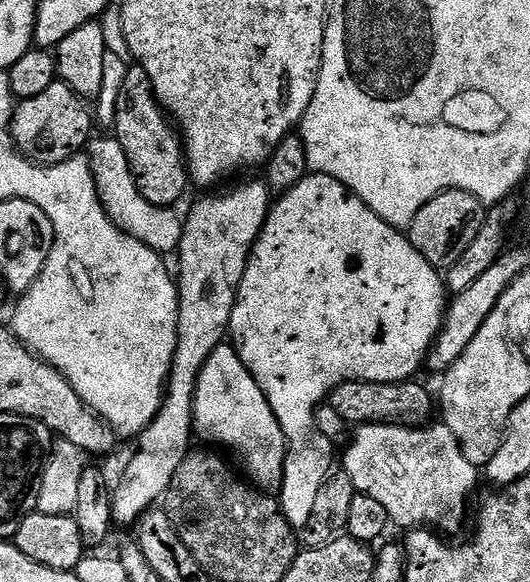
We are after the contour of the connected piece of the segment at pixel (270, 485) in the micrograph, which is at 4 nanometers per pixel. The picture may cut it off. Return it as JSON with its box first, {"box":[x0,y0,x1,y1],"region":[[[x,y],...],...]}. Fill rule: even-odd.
{"box":[193,345,286,495],"region":[[[232,345],[217,346],[215,352],[211,352],[207,364],[203,364],[193,397],[193,425],[198,439],[214,442],[217,446],[230,446],[241,453],[245,470],[249,473],[248,481],[260,493],[280,495],[285,475],[286,443],[276,433],[257,435],[253,430],[277,432],[280,431],[281,421],[275,416],[267,396],[261,391]]]}

